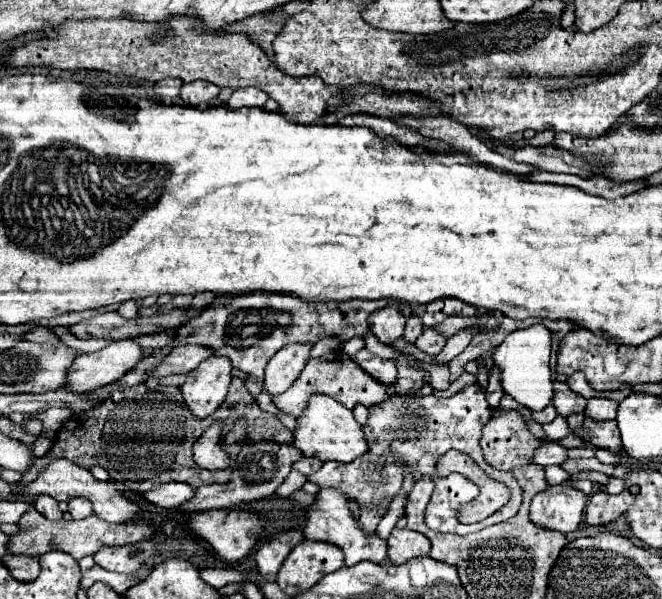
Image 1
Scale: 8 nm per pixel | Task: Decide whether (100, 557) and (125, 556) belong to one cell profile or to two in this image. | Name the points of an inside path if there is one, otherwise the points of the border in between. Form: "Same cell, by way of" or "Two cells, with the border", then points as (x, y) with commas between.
Same cell, by way of (113, 559)

